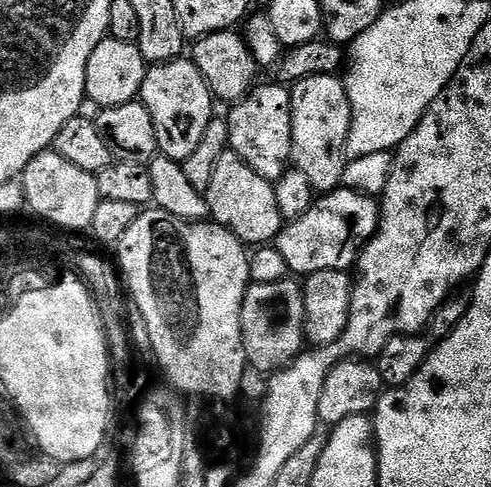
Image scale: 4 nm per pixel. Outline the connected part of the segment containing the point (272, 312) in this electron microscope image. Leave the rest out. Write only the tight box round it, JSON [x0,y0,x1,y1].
[241,277,305,372]

